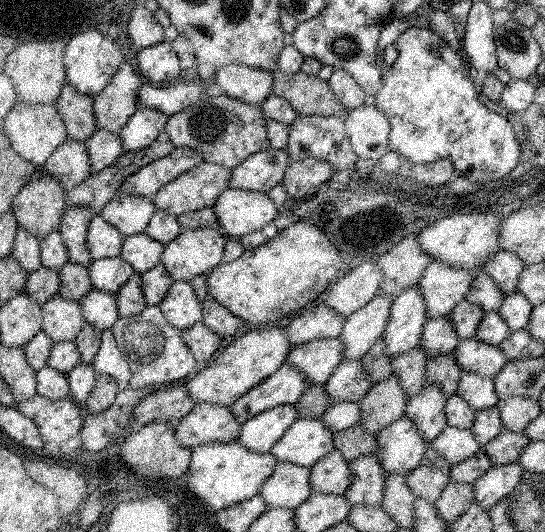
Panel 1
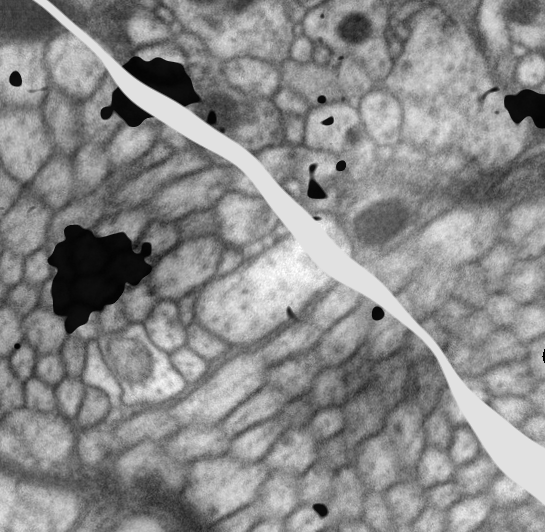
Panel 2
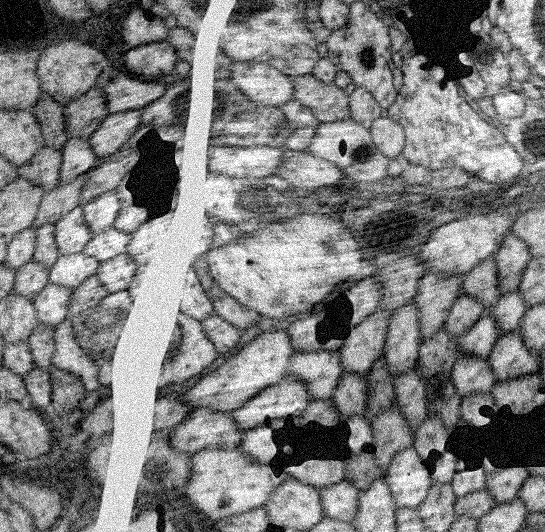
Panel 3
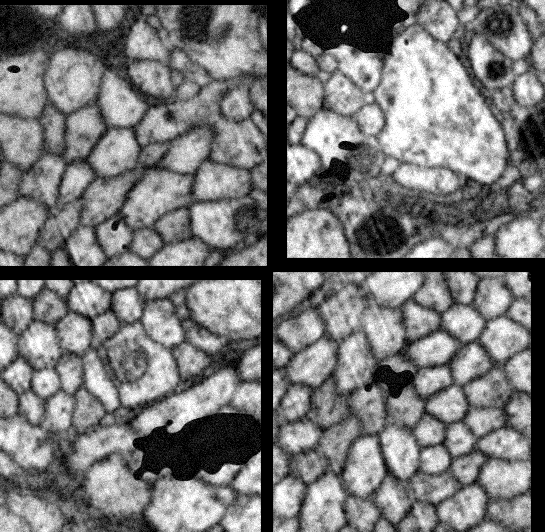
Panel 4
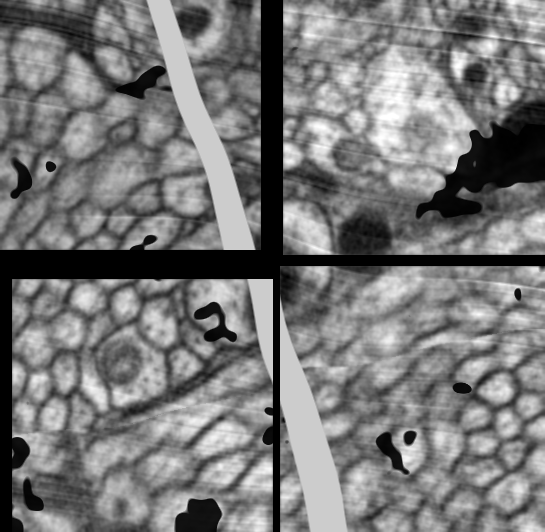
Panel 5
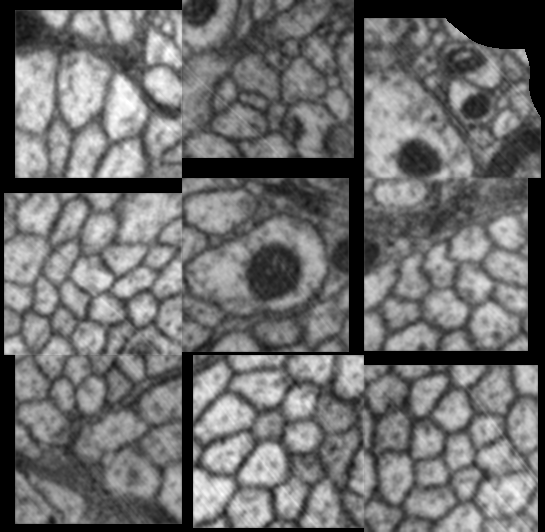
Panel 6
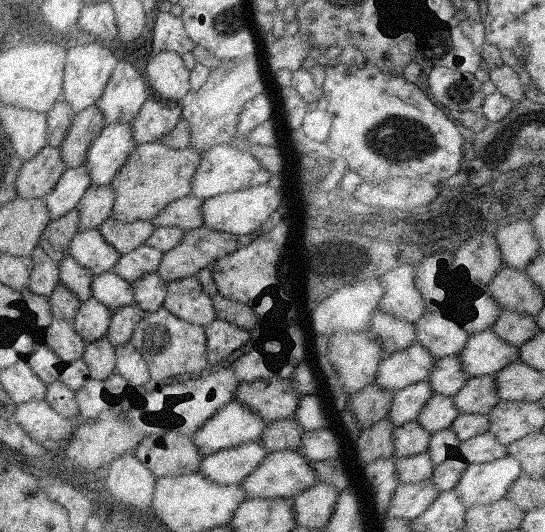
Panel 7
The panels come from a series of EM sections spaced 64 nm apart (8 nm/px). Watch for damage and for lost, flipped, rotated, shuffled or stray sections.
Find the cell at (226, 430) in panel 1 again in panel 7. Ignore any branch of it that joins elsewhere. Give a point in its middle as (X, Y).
(166, 455)

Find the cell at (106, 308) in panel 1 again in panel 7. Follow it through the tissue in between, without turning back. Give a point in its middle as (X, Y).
(93, 320)

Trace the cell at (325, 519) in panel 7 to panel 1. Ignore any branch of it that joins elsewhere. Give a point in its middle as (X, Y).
(332, 476)

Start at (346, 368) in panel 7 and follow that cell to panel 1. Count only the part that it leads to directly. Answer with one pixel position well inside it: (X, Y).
(443, 287)

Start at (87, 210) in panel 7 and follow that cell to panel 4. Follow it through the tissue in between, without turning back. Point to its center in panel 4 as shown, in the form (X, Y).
(102, 200)

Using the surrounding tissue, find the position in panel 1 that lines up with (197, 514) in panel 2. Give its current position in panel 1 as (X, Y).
(192, 507)

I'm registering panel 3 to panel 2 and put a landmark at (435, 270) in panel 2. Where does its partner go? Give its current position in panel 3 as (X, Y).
(453, 269)

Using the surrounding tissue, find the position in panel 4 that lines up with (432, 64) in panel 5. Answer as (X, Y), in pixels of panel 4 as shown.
(449, 60)

